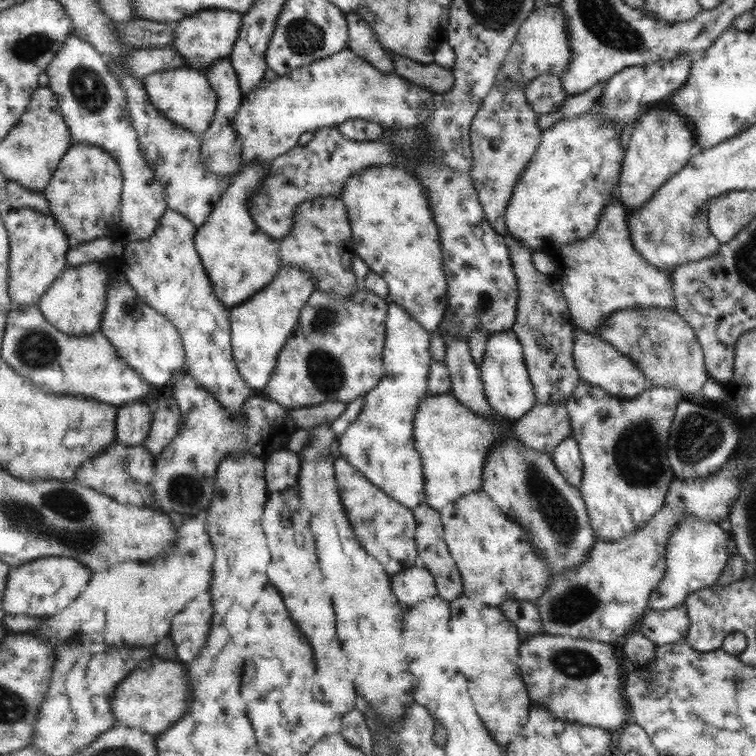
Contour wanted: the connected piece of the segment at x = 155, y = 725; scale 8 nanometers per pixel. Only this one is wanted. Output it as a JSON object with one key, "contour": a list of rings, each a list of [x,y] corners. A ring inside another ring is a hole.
{"contour":[[[148,658],[133,668],[132,672],[128,673],[128,678],[124,677],[124,682],[115,688],[110,697],[110,710],[117,724],[158,736],[188,713],[190,696],[188,676],[182,664]]]}

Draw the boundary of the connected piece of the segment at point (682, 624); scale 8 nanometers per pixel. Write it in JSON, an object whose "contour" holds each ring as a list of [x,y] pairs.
{"contour":[[[682,603],[668,610],[648,609],[638,624],[638,631],[657,646],[685,640],[690,619]]]}

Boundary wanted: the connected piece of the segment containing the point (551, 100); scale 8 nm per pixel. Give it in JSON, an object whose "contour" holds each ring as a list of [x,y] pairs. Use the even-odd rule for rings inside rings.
{"contour":[[[550,73],[539,74],[524,89],[528,104],[539,115],[556,112],[568,96],[561,80]]]}

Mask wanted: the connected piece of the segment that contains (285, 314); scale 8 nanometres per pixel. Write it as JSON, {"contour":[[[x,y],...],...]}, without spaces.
{"contour":[[[294,265],[281,266],[275,278],[264,289],[242,304],[229,309],[234,363],[236,363],[240,376],[247,382],[250,388],[262,390],[267,385],[274,372],[278,353],[282,351],[288,337],[294,332],[298,324],[299,311],[303,309],[312,292],[314,292],[314,282],[312,282],[312,275],[307,270]]]}

